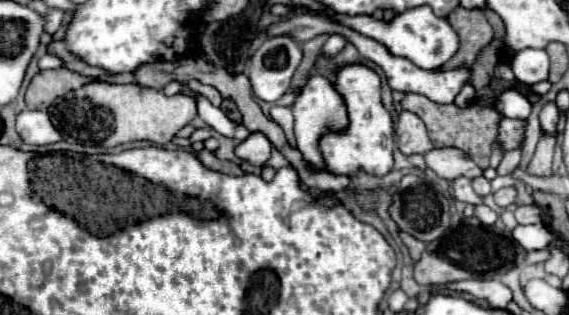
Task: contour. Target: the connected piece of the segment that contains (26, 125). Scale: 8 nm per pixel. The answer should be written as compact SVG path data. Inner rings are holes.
M25 109L17 117L17 131L25 143L33 143L33 145L45 145L45 143L61 141L61 135L53 127L47 111Z

